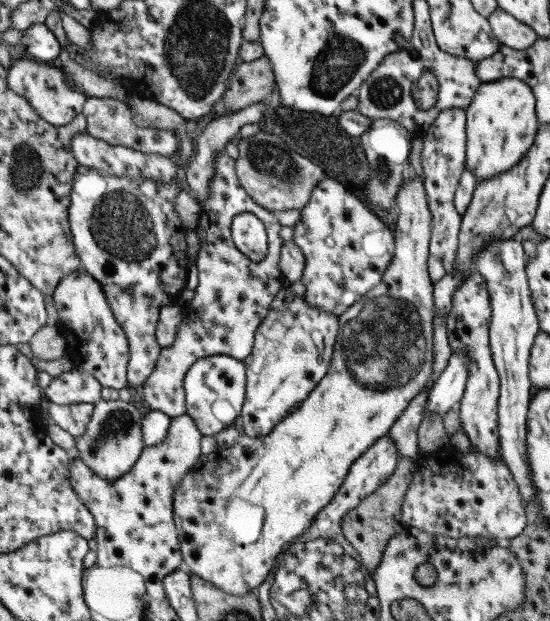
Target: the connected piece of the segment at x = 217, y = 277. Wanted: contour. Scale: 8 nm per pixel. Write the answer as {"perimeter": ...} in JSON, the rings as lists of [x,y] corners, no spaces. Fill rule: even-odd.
{"perimeter":[[[216,150],[215,174],[211,177],[209,186],[208,197],[201,204],[197,224],[193,230],[199,241],[199,253],[194,260],[198,270],[198,283],[194,288],[194,297],[182,307],[182,321],[179,323],[173,342],[169,346],[160,348],[155,366],[140,388],[141,408],[144,411],[162,412],[169,418],[185,415],[183,377],[195,360],[214,355],[227,355],[241,361],[251,352],[255,331],[261,320],[265,318],[276,292],[283,285],[282,274],[278,267],[280,248],[283,243],[277,235],[280,225],[277,222],[276,213],[257,206],[247,196],[236,177],[234,160],[224,150]],[[241,212],[254,214],[263,223],[266,232],[266,255],[259,262],[253,262],[241,254],[230,237],[231,219]]]}

